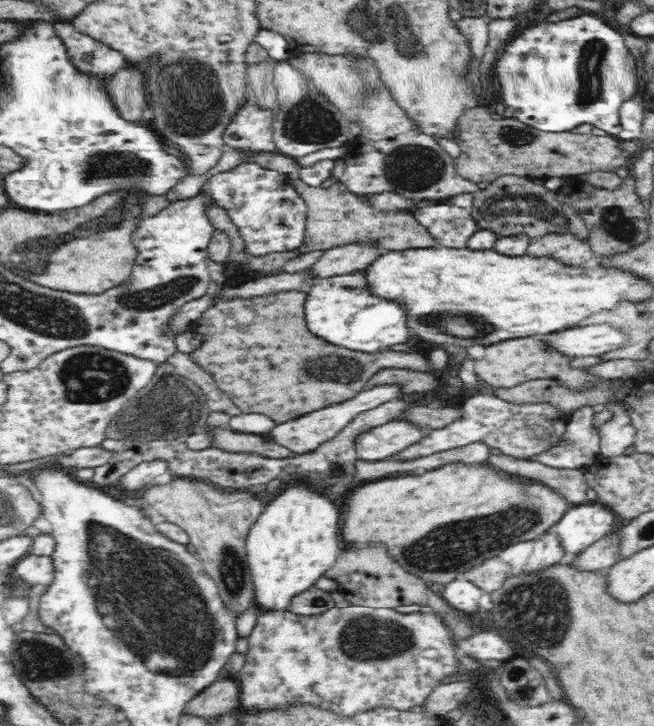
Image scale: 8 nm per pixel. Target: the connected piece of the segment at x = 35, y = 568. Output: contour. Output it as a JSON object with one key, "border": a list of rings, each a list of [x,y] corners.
{"border":[[[29,553],[12,566],[13,578],[21,578],[26,586],[48,586],[53,582],[54,567],[49,556],[36,556]]]}

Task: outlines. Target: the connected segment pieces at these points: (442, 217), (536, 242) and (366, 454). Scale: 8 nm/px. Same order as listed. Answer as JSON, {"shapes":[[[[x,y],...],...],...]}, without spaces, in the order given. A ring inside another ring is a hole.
{"shapes":[[[[448,201],[420,208],[414,216],[424,228],[428,228],[434,240],[446,248],[464,248],[472,234],[478,231],[475,217],[464,208],[450,206]]],[[[549,233],[529,240],[528,256],[556,256],[564,264],[584,264],[593,255],[587,240],[570,234]]],[[[403,418],[388,421],[357,437],[357,455],[366,462],[388,459],[426,438],[429,431]]]]}

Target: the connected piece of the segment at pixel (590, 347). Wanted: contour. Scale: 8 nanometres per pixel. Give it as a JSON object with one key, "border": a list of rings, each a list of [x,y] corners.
{"border":[[[600,324],[554,332],[548,341],[552,348],[574,359],[580,356],[597,357],[610,350],[616,350],[620,346],[625,346],[628,338],[626,334],[618,332],[616,328],[610,328],[608,324]]]}

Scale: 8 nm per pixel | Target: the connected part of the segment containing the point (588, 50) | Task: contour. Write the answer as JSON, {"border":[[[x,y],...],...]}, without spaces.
{"border":[[[590,13],[579,15],[574,18],[574,26],[564,26],[564,28],[550,28],[550,32],[538,32],[538,30],[522,30],[520,36],[504,48],[502,58],[498,62],[498,78],[500,84],[498,90],[502,90],[502,100],[508,108],[512,108],[512,116],[520,122],[528,126],[543,130],[544,132],[568,132],[580,124],[591,124],[600,130],[605,130],[608,135],[618,136],[621,131],[621,122],[619,121],[619,110],[621,104],[630,100],[637,94],[637,71],[636,71],[636,57],[628,51],[624,38],[617,25],[610,23],[605,17],[598,20],[598,18],[590,18]]]}

